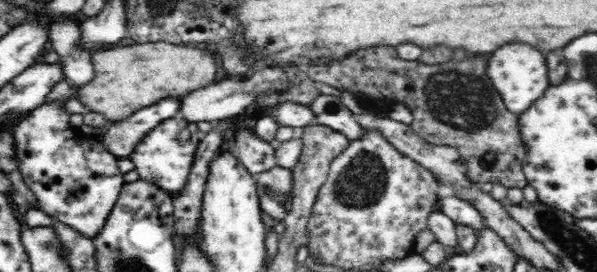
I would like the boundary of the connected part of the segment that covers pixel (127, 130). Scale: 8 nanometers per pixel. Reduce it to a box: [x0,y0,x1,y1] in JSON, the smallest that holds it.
[102,99,181,159]

